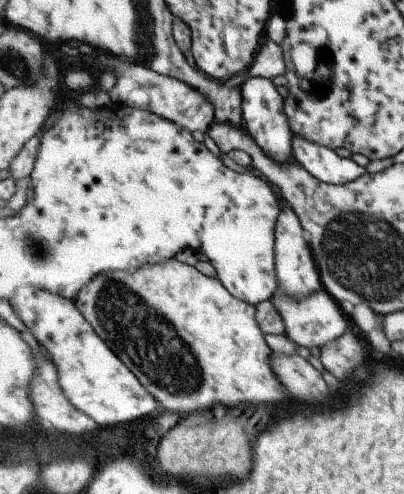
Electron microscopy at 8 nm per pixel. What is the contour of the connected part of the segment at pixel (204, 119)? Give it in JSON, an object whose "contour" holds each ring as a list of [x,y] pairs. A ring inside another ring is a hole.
{"contour":[[[96,55],[94,63],[106,65],[108,69],[114,69],[120,75],[118,83],[108,92],[108,95],[114,99],[114,103],[118,101],[118,103],[124,103],[130,107],[150,109],[150,111],[156,111],[156,115],[164,116],[166,119],[179,123],[190,131],[200,130],[204,134],[204,141],[202,142],[206,145],[206,149],[214,156],[219,157],[220,149],[207,134],[210,125],[216,120],[216,107],[214,107],[212,99],[202,95],[202,91],[198,93],[192,85],[186,85],[175,77],[164,77],[150,67],[136,65],[130,61],[122,61],[120,57],[114,57],[114,55]]]}

